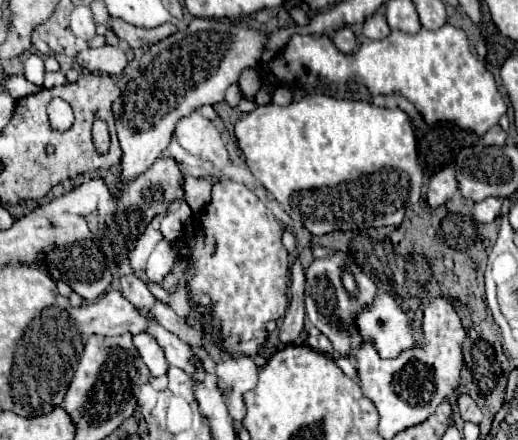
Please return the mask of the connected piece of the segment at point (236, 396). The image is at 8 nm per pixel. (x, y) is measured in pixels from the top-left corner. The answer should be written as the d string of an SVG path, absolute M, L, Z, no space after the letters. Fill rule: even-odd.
M226 357L216 365L216 375L220 377L220 387L226 393L230 417L234 421L242 421L246 415L242 395L256 387L258 367L250 357Z

